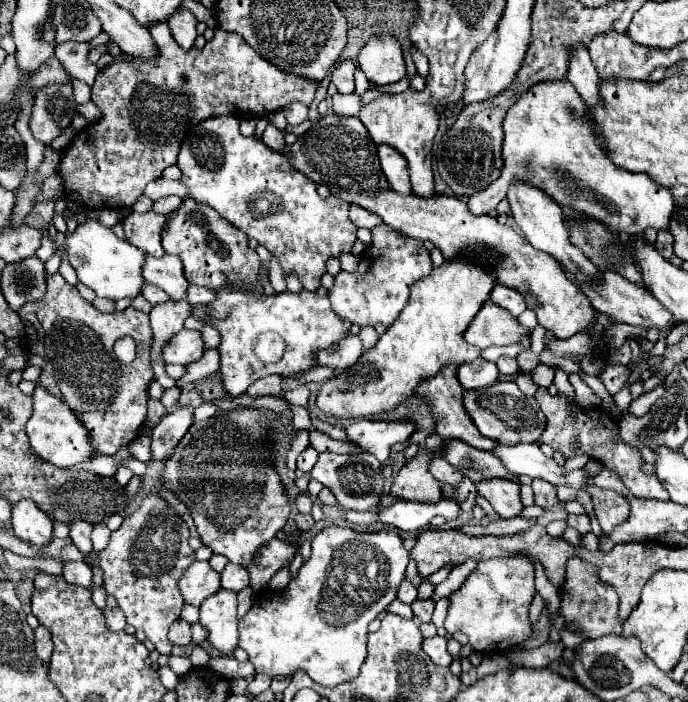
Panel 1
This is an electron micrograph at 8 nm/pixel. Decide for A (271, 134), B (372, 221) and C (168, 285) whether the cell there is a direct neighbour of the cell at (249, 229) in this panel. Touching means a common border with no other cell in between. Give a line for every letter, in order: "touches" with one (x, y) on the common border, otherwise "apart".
A: touches (270, 146)
B: touches (349, 218)
C: apart

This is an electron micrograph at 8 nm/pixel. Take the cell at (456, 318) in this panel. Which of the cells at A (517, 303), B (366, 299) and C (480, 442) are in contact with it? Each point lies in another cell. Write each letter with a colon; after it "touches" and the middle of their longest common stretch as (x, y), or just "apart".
A: touches (491, 290)
B: touches (409, 296)
C: touches (435, 374)

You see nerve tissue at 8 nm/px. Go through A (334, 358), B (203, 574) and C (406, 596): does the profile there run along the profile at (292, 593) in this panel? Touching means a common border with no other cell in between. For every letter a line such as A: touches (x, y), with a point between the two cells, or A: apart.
A: apart
B: apart
C: touches (398, 588)

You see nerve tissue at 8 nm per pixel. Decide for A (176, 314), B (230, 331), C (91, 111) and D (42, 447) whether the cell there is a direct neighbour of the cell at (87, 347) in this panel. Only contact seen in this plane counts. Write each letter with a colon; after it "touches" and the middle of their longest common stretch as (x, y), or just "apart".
A: touches (150, 347)
B: apart
C: apart
D: touches (74, 412)

